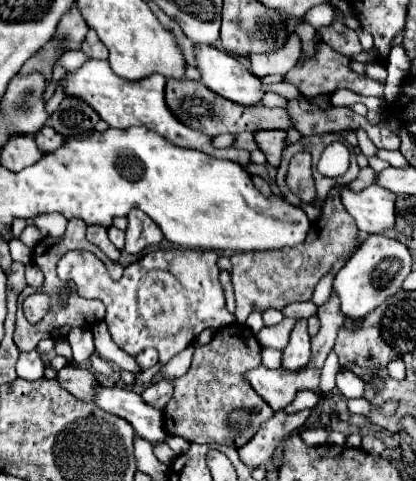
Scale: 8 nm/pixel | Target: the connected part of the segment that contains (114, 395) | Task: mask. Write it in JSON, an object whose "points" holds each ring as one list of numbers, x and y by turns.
{"points":[[98,387,96,405,102,407,104,411,112,413,112,415,118,415,118,417,126,419,136,429,136,435,142,435,144,439,164,441,164,437,166,437,166,431,164,431,164,425,162,425,162,409,150,407,142,399,142,395,138,395,134,391,128,391,128,389,122,389,122,387]]}

